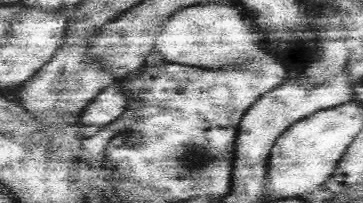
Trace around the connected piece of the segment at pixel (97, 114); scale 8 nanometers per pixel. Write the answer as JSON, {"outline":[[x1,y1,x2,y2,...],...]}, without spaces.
{"outline":[[116,85,105,86,96,98,85,106,81,112,79,123,84,125,108,125,118,119,126,111,126,95]]}

